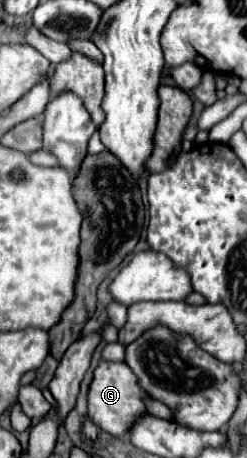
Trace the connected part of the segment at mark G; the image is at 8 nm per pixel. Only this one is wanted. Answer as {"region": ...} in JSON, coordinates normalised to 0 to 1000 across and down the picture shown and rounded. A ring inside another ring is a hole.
{"region":[[[405,786],[389,803],[389,821],[356,847],[356,913],[405,930],[421,943],[453,952],[502,952],[510,926],[526,926],[526,908],[551,908],[559,900],[591,900],[575,882],[575,847],[559,847],[543,812],[526,812],[510,790],[437,790]]]}

